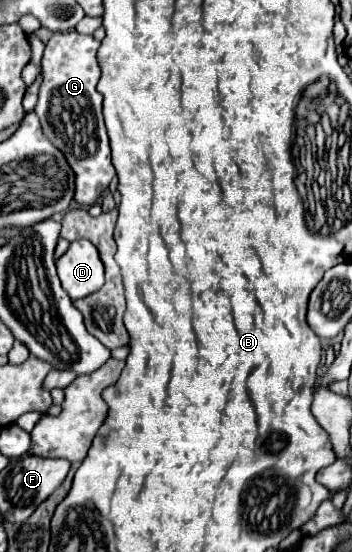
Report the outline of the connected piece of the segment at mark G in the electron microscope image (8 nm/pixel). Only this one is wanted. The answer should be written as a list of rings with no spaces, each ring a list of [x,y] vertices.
[[[77,31],[53,33],[45,45],[43,53],[43,81],[39,91],[39,103],[35,113],[41,119],[43,131],[55,143],[55,147],[67,157],[71,169],[77,175],[75,201],[79,205],[95,205],[109,181],[115,177],[111,165],[111,147],[107,129],[101,115],[103,97],[97,93],[97,81],[101,77],[101,67],[97,61],[99,41],[93,35],[83,35]]]

